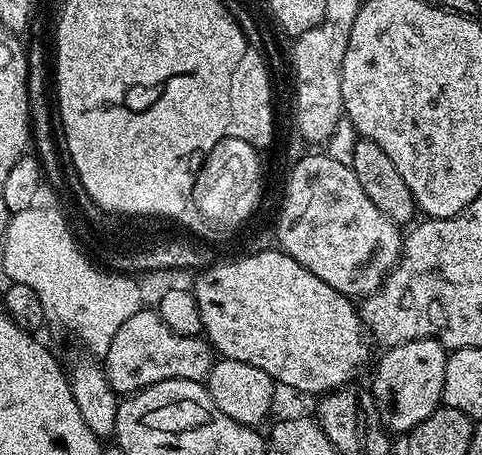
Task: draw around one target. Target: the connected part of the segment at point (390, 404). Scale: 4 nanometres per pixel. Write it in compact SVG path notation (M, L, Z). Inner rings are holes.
M417 338L399 346L391 346L385 353L374 370L374 383L370 386L371 392L374 393L371 394L372 400L380 412L382 425L387 431L405 436L412 428L416 428L416 424L420 424L420 420L428 420L428 416L432 416L432 412L436 412L439 406L443 405L442 389L448 351L436 338Z

